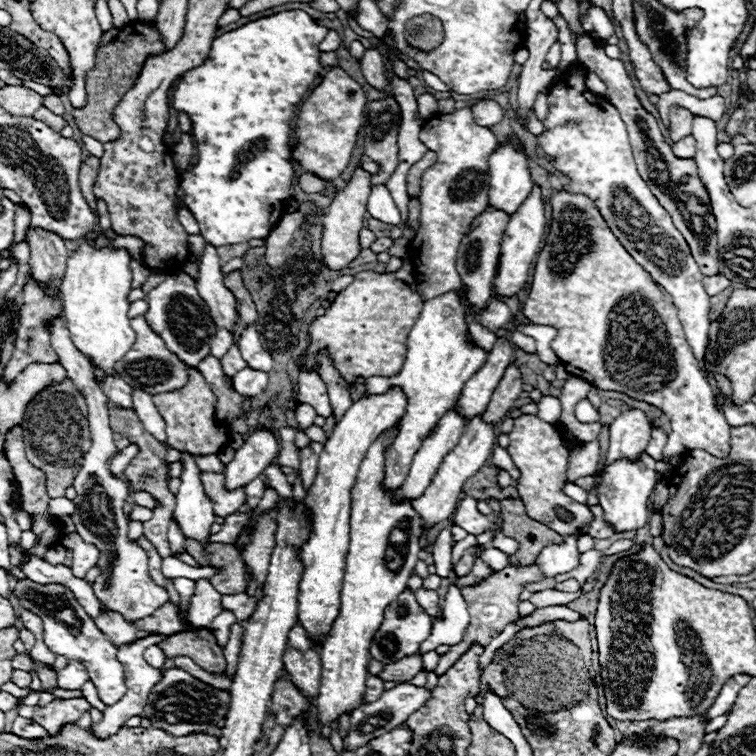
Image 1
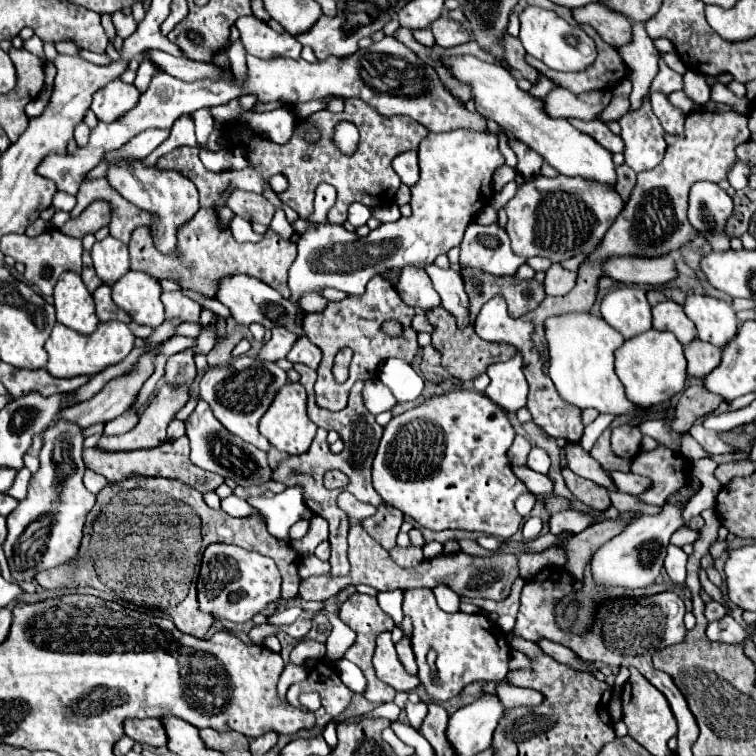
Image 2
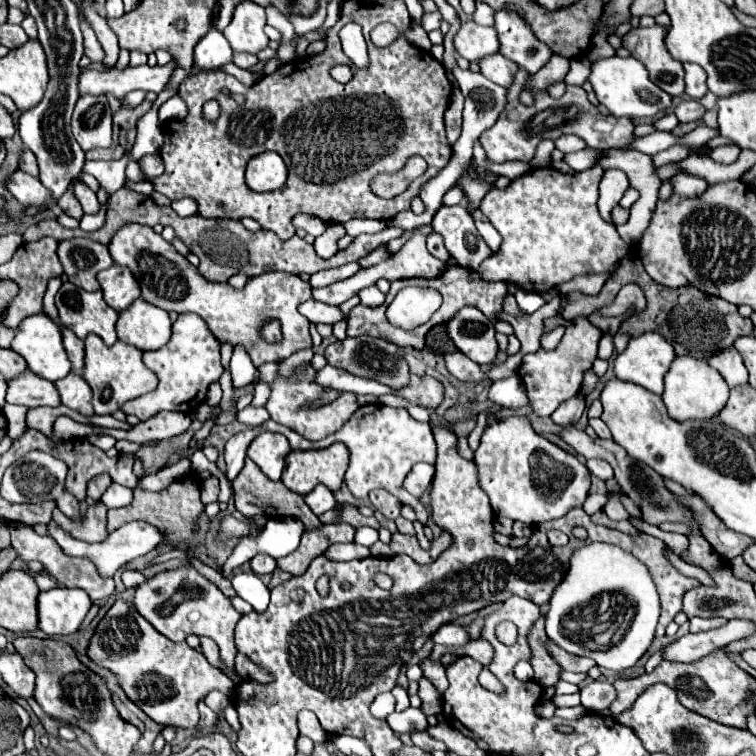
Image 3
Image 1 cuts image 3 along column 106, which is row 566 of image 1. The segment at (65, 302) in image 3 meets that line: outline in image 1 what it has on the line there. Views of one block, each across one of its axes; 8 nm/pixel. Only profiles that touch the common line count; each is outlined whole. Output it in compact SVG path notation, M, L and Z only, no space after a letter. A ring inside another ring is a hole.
M392 386L384 394L368 394L360 400L354 400L324 444L324 452L320 454L318 462L318 476L306 496L306 506L312 510L312 536L300 552L304 574L298 594L298 620L312 638L324 638L340 610L340 586L346 566L344 560L348 552L350 530L350 492L354 488L360 464L378 434L400 420L400 416L406 412L406 404L408 398L398 386Z

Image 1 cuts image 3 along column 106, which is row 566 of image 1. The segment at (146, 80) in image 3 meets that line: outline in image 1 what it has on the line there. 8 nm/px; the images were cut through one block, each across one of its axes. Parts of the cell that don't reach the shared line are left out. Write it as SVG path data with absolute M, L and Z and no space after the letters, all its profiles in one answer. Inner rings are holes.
M76 532L66 534L66 538L62 538L62 546L70 550L70 570L76 578L84 578L100 558L100 550L94 544L86 544Z

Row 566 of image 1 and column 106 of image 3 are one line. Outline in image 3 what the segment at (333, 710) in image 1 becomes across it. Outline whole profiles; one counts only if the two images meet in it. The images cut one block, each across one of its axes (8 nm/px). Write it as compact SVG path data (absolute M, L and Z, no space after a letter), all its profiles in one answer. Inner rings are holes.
M88 334L88 338L84 340L84 352L86 356L84 356L82 376L92 388L92 394L94 394L92 404L96 414L112 414L124 402L138 398L142 394L148 394L158 384L156 374L144 366L142 352L130 344L124 344L118 340L114 346L106 346L102 338L98 338L96 334Z

